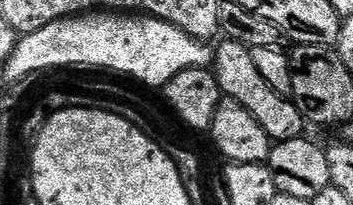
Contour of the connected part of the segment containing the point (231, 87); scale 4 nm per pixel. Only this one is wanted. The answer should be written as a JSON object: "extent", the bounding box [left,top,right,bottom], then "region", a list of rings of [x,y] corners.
{"extent":[213,39,305,142],"region":[[[224,39],[222,43],[219,52],[217,48],[213,56],[213,71],[219,83],[220,93],[226,99],[235,100],[241,106],[245,106],[245,110],[249,110],[249,114],[253,114],[253,118],[261,122],[261,130],[265,130],[272,142],[300,139],[304,135],[305,121],[301,110],[297,110],[295,101],[273,90],[273,86],[269,86],[269,82],[261,78],[261,70],[253,66],[250,48],[236,40]]]}

